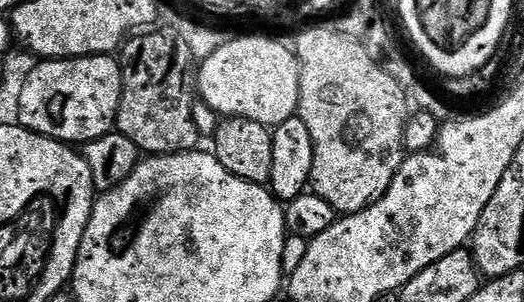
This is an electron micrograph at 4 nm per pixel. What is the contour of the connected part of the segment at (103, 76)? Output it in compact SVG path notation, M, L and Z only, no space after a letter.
M89 54L87 58L55 58L42 60L31 69L23 90L18 93L17 125L67 144L85 144L103 138L115 129L122 95L122 68L117 57Z

